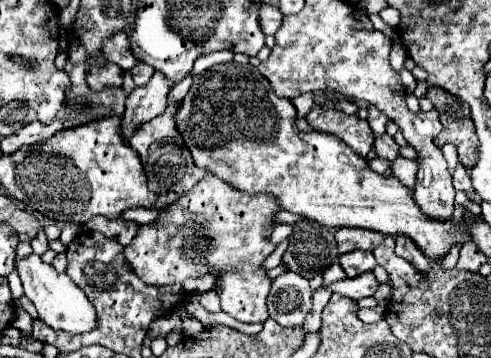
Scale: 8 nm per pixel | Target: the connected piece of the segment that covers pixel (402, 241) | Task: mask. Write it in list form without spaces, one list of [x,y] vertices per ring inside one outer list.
[[[404,236],[396,238],[396,254],[406,258],[408,262],[412,262],[416,266],[416,270],[420,270],[420,272],[430,270],[430,260],[420,254],[420,248],[410,238],[404,238]]]

